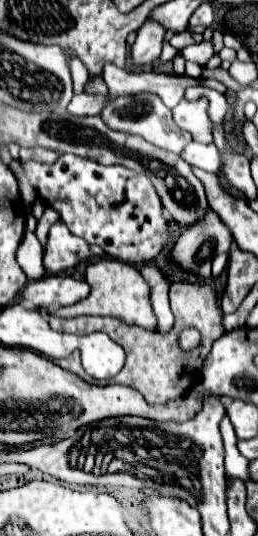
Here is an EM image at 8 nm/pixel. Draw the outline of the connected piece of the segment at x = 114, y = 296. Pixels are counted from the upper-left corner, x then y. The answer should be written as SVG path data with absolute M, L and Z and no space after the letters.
M105 259L99 263L91 263L85 271L85 277L91 285L89 297L79 301L77 305L59 308L52 312L51 316L67 319L77 317L77 315L109 315L109 317L121 319L127 325L139 325L145 329L157 327L157 317L155 317L151 303L149 303L147 283L137 267L115 261L115 259L111 259L111 261Z

